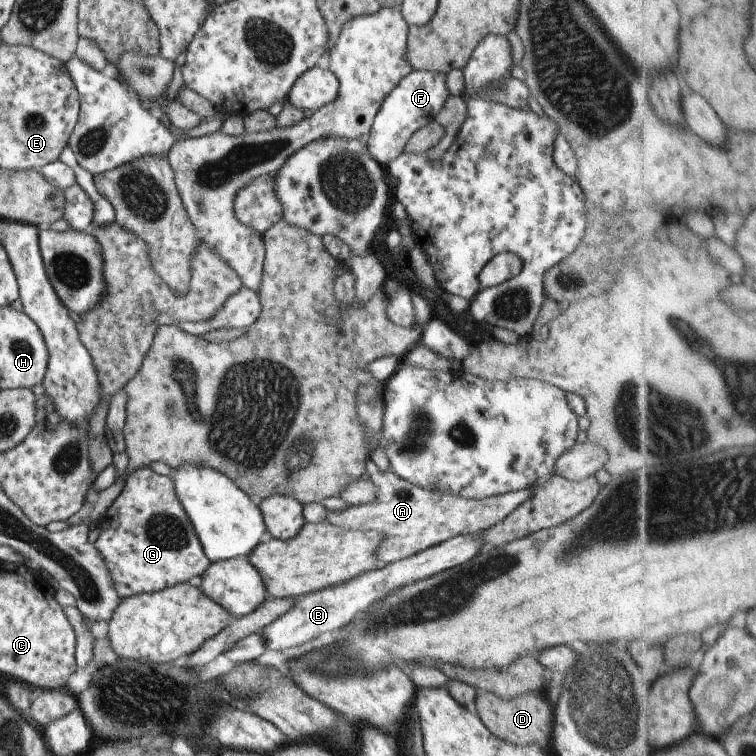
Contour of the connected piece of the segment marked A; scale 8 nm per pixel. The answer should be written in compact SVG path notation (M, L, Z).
M371 458L366 461L365 472L374 483L375 499L367 503L350 505L342 512L328 511L325 521L343 529L381 533L383 537L376 547L375 557L382 565L412 556L458 535L481 533L502 522L506 515L531 495L531 488L483 499L467 499L431 491L400 478L392 470L380 471Z

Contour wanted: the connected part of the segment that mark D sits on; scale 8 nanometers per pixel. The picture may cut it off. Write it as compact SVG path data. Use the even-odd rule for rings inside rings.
M526 691L517 694L511 701L505 701L496 696L493 692L476 694L476 708L481 721L498 738L516 746L524 746L536 743L548 749L551 742L551 732L553 729L552 706L542 698L540 693Z

